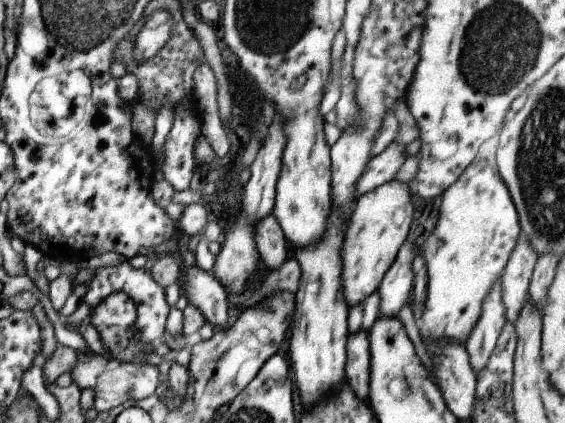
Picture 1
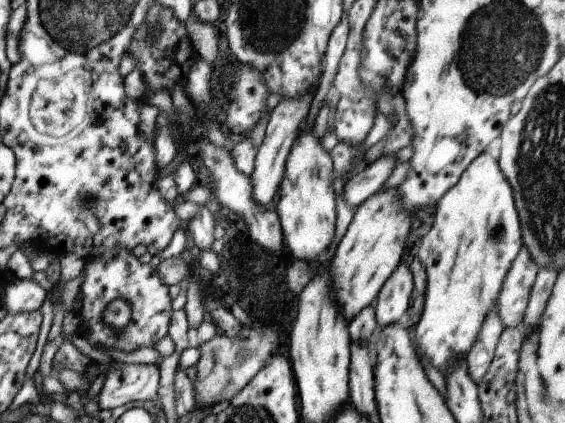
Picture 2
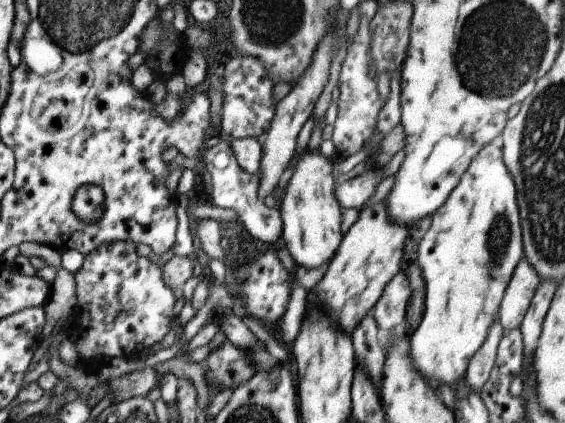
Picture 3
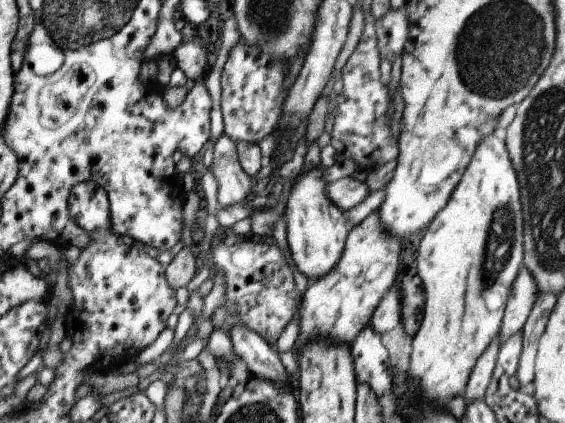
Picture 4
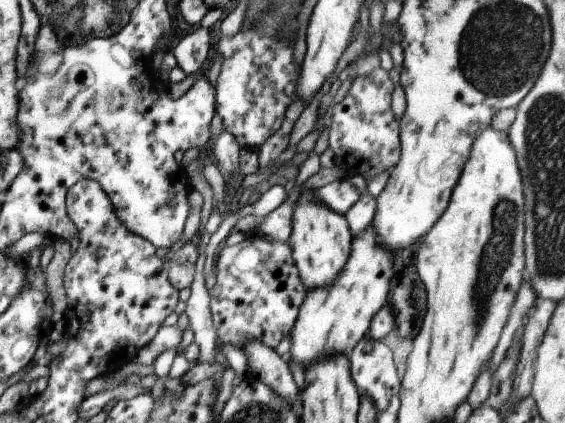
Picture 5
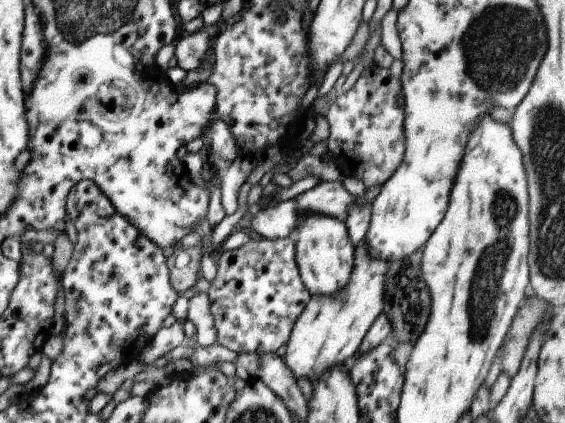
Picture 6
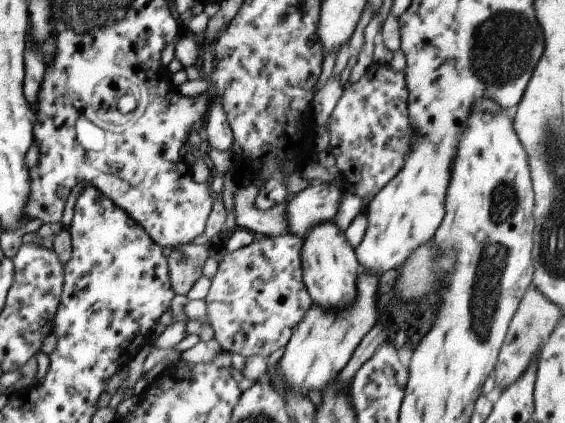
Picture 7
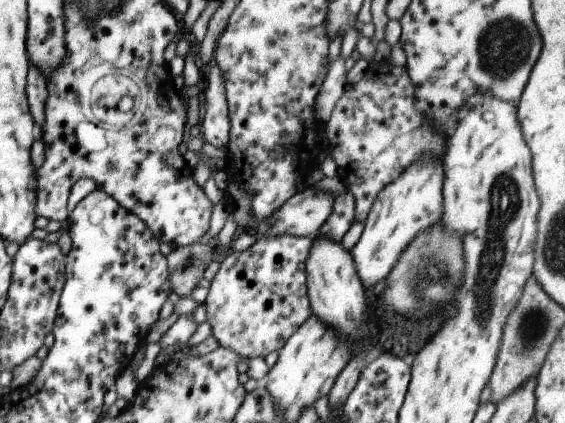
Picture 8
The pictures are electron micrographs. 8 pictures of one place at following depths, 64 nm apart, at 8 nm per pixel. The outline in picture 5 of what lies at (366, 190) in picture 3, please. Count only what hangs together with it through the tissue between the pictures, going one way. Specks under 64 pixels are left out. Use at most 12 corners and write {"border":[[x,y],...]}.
{"border":[[344,178],[310,191],[341,216],[360,198]]}

